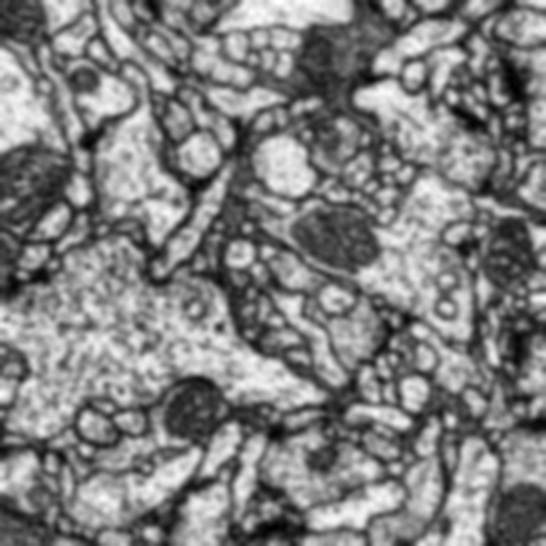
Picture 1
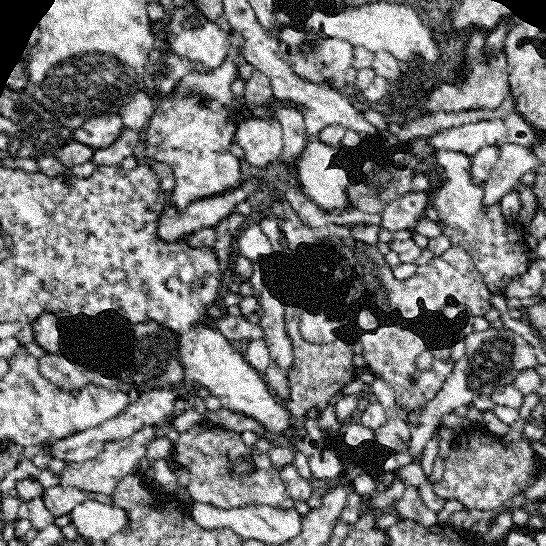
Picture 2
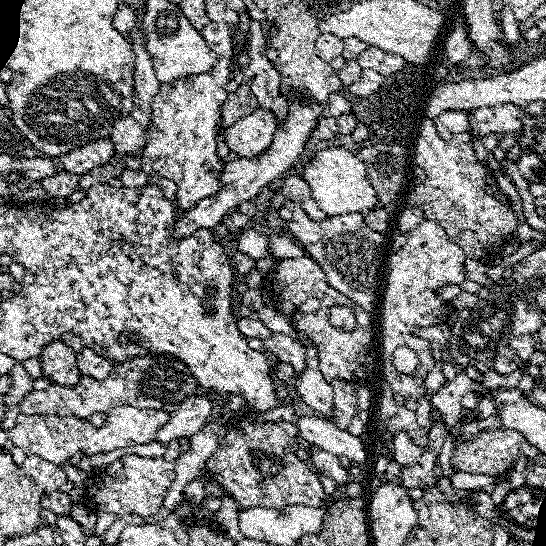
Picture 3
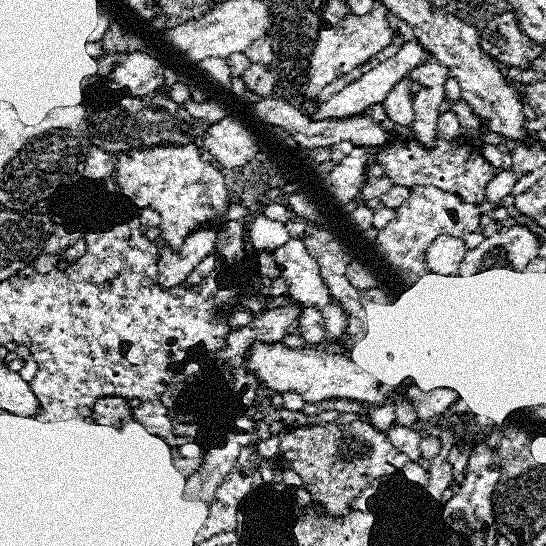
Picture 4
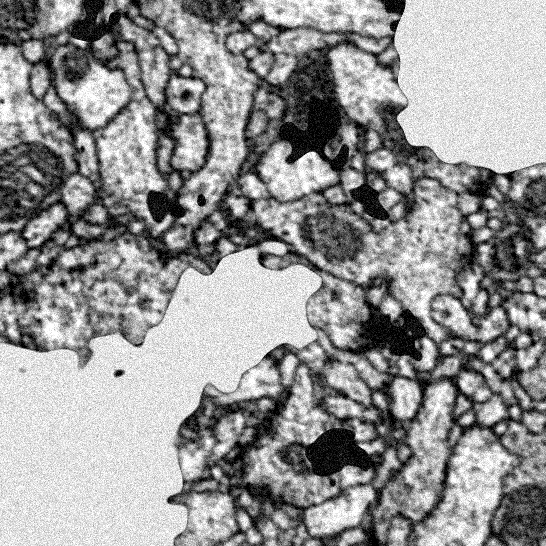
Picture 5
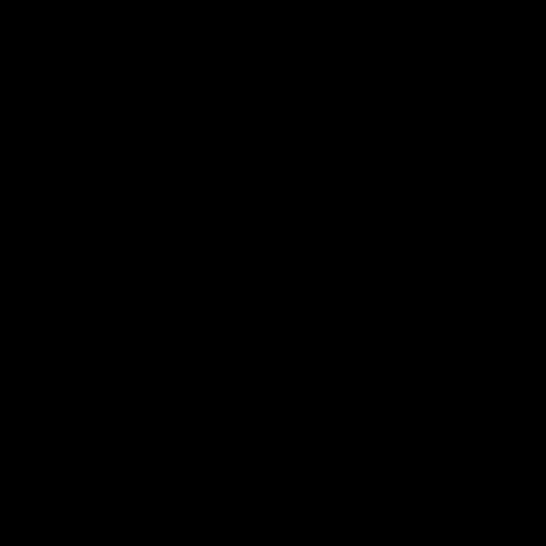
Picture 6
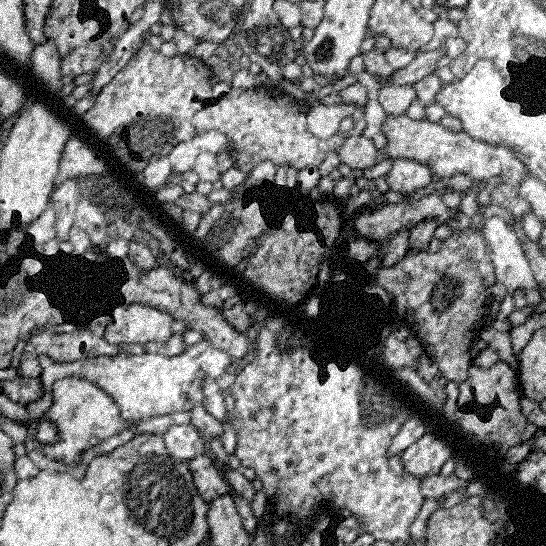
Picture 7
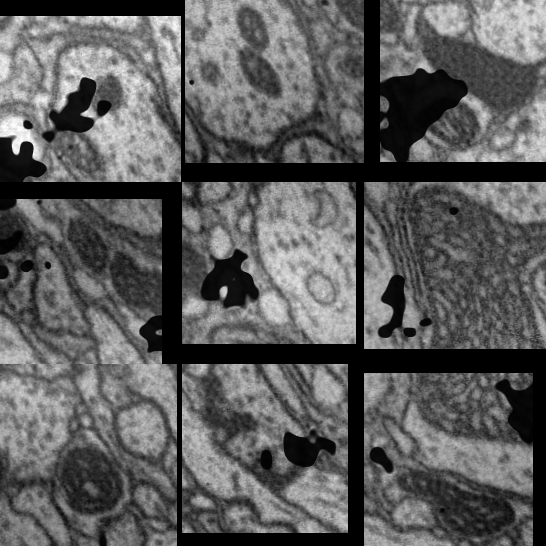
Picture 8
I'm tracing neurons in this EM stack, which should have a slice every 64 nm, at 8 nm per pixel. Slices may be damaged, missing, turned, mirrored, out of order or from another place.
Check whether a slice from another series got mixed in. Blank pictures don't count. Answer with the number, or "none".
8

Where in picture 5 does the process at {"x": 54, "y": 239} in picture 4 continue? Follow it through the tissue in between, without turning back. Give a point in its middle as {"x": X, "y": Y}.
{"x": 25, "y": 265}

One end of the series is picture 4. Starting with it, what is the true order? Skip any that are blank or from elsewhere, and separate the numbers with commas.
4, 2, 1, 3, 5, 7

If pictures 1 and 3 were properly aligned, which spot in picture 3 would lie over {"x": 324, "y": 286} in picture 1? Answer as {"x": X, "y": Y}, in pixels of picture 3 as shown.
{"x": 334, "y": 304}

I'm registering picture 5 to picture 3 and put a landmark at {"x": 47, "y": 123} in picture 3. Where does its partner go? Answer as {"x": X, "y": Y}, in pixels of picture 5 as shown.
{"x": 1, "y": 206}

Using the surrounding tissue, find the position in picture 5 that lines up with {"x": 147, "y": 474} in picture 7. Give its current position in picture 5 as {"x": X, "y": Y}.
{"x": 40, "y": 165}

